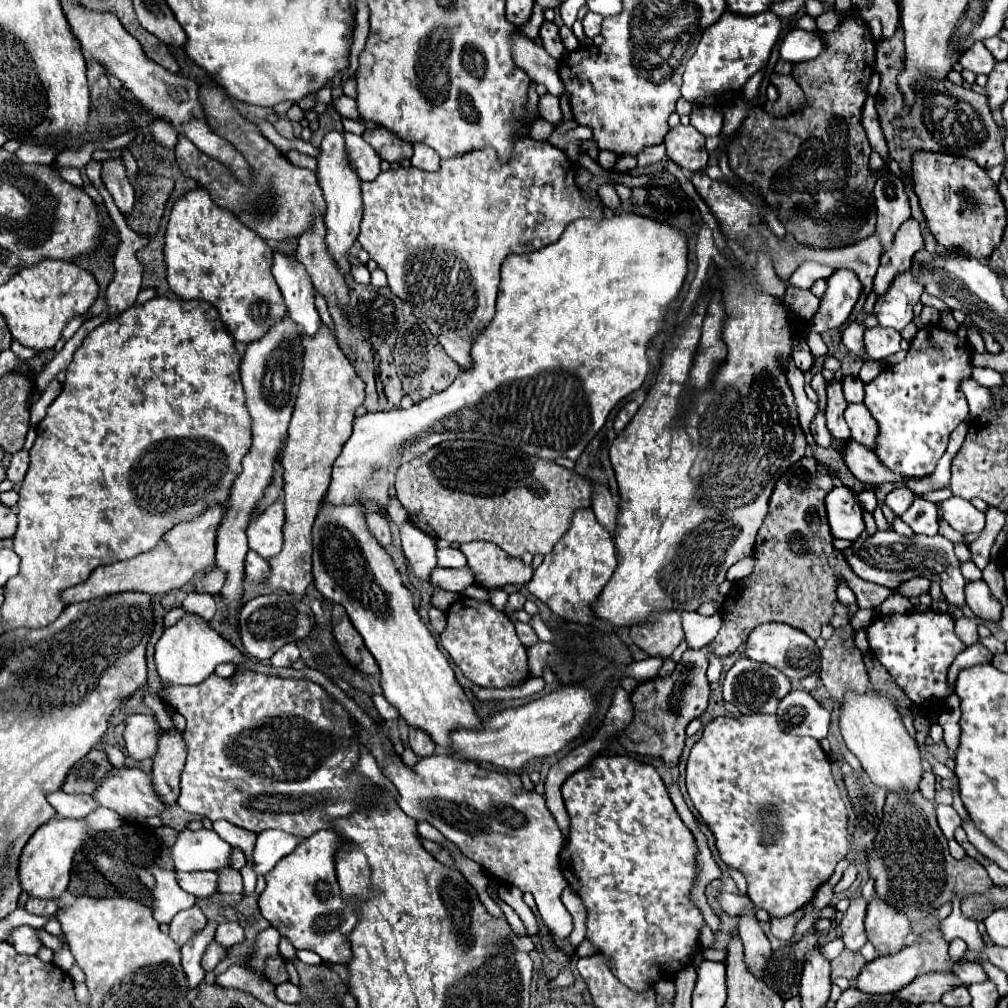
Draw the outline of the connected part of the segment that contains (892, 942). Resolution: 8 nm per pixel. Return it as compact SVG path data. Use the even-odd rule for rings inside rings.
M874 898L866 912L866 934L880 954L896 954L904 948L904 938L910 934L910 922L904 914L898 914L884 898Z

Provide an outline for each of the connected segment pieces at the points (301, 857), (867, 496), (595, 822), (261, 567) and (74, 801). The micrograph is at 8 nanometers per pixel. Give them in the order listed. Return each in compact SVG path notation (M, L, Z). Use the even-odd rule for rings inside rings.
M318 830L308 840L302 840L294 854L288 854L266 874L266 890L258 898L262 916L284 936L296 950L312 950L326 962L346 964L350 960L348 932L356 926L358 914L354 902L344 902L338 890L334 872L334 852L338 848L338 834L332 830ZM334 922L334 924L326 924Z
M866 488L866 490L862 490L862 492L858 494L858 502L860 502L862 508L868 510L868 512L874 512L874 508L876 508L876 496L874 496L874 492L872 492L870 488Z
M596 756L588 766L580 768L578 772L574 772L564 784L562 784L562 798L566 804L566 810L570 814L570 836L568 842L560 854L562 860L562 874L566 876L568 884L572 886L572 890L582 898L582 902L586 904L588 910L588 932L586 938L608 958L612 958L612 970L616 974L616 978L626 984L632 990L642 992L648 984L660 980L660 978L668 978L674 976L680 968L684 968L690 962L692 950L698 944L698 936L700 936L700 928L704 926L704 918L700 914L700 910L694 906L694 902L690 900L690 888L694 884L696 878L696 844L694 844L694 836L692 832L684 826L684 822L680 820L680 816L676 814L676 808L666 792L666 786L660 778L660 774L654 770L654 766L644 764L640 760L628 758L628 756Z
M249 550L246 555L245 564L246 579L249 579L250 582L256 582L256 584L266 580L270 568L268 568L268 562L262 560L262 556L258 556L254 550Z
M64 790L50 792L48 802L60 818L86 818L98 808L90 794L66 794Z

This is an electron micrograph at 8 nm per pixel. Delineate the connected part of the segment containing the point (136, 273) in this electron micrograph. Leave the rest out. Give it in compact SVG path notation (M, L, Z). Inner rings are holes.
M91 160L85 166L89 180L102 196L102 200L104 200L104 204L106 204L106 208L108 208L108 214L110 214L110 218L114 220L118 232L120 232L120 246L118 246L118 252L116 252L116 256L114 256L114 268L116 268L116 272L114 272L114 280L110 282L108 292L106 292L105 295L106 304L108 304L105 315L110 314L110 316L112 316L112 314L120 314L120 312L124 312L124 310L128 310L130 306L136 304L136 296L138 296L138 292L140 292L140 282L142 282L142 266L140 266L140 262L136 260L136 248L142 248L144 238L142 238L140 234L136 234L134 230L130 230L130 226L126 224L126 218L124 218L124 216L120 214L120 210L116 208L112 196L108 194L108 190L104 188L104 184L101 181L101 168L102 164L94 160Z

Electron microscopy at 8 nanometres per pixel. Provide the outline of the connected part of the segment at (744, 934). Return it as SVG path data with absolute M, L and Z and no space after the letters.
M746 906L744 912L740 914L738 934L744 942L744 958L746 958L750 972L756 976L762 976L762 970L766 968L766 962L772 956L772 950L770 950L770 942L764 930L760 928L758 918L754 916L752 906Z

